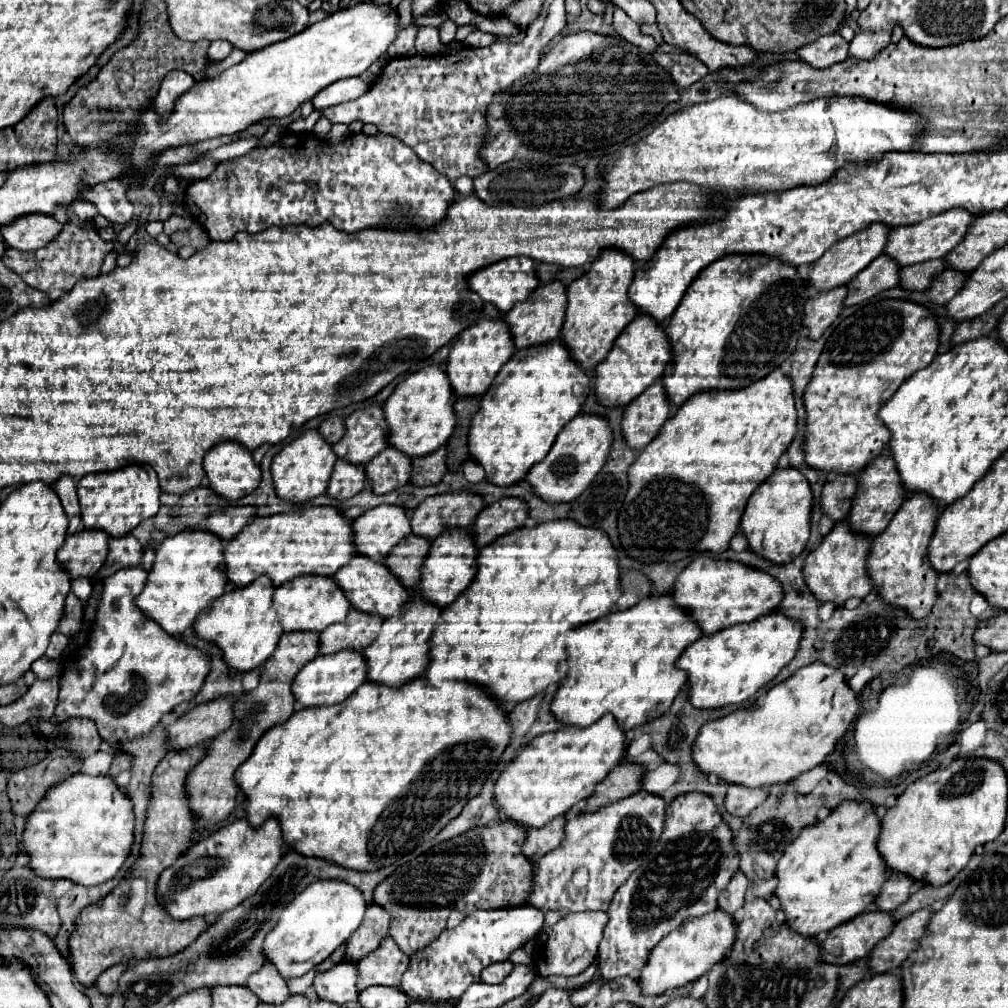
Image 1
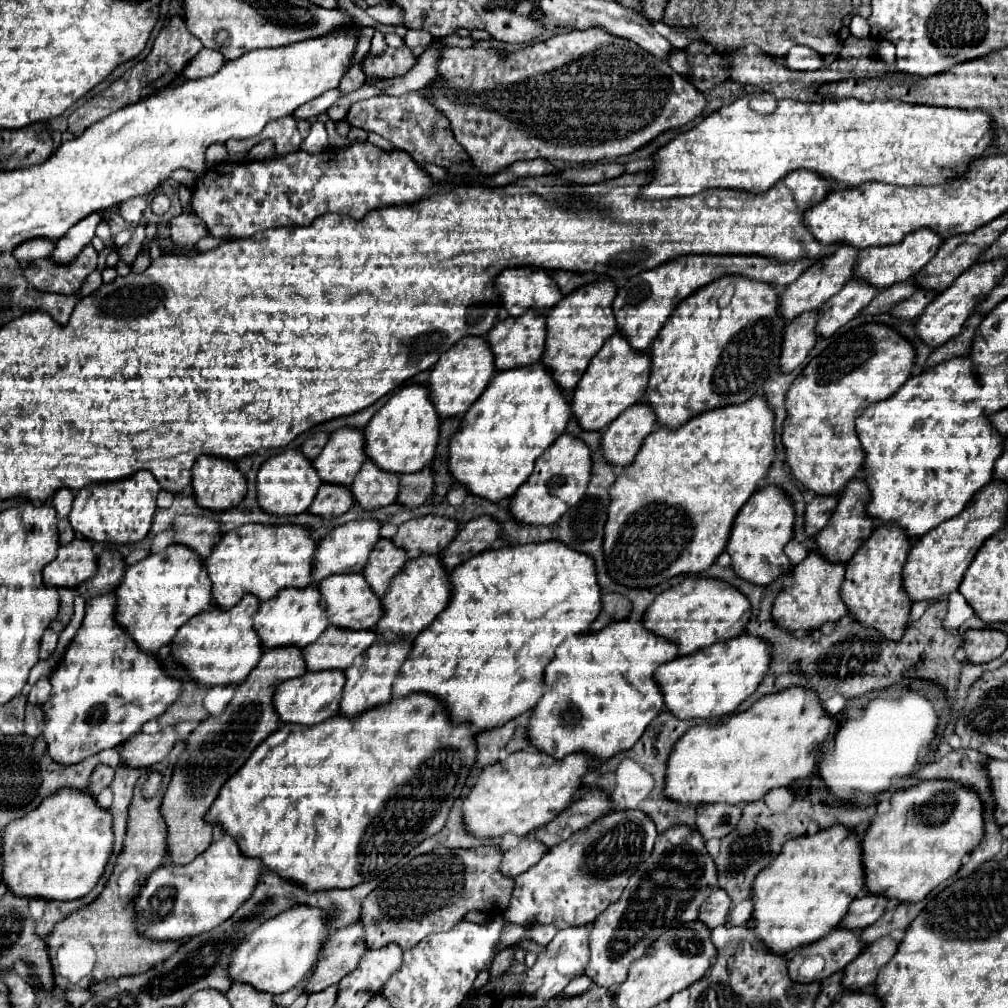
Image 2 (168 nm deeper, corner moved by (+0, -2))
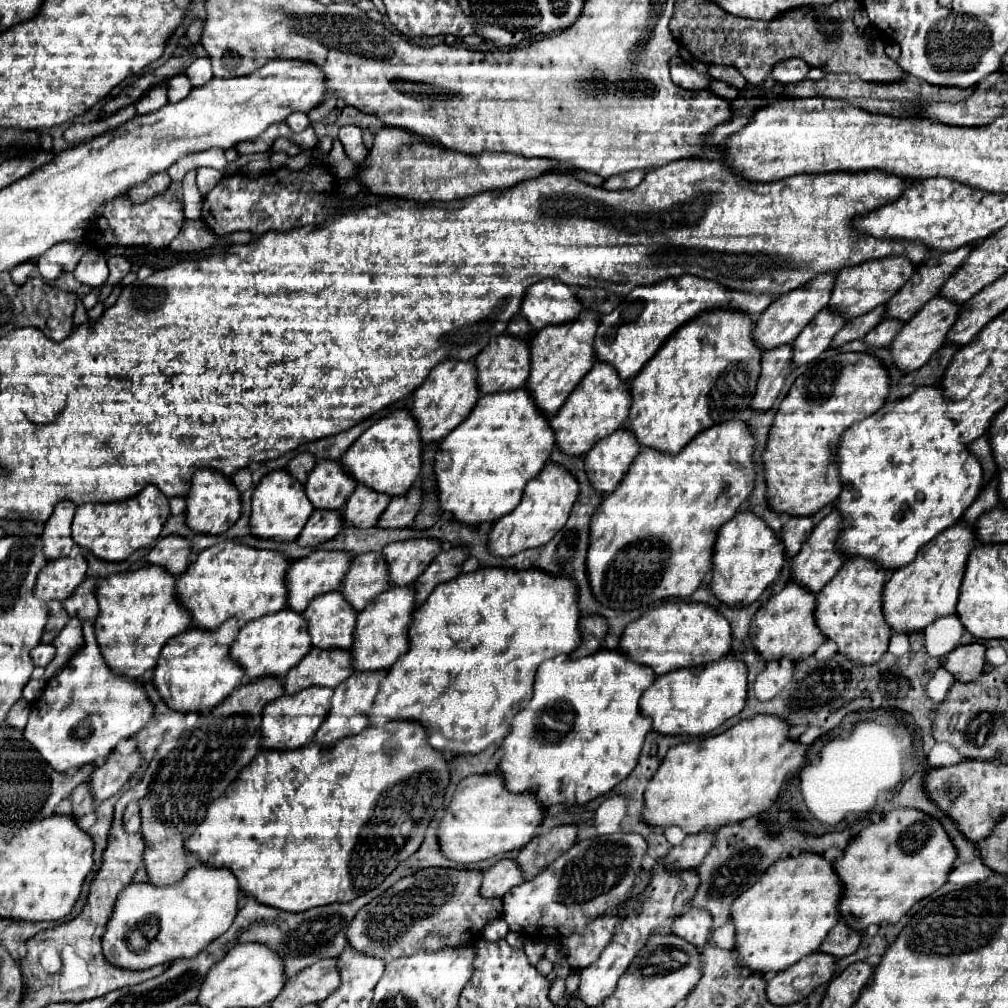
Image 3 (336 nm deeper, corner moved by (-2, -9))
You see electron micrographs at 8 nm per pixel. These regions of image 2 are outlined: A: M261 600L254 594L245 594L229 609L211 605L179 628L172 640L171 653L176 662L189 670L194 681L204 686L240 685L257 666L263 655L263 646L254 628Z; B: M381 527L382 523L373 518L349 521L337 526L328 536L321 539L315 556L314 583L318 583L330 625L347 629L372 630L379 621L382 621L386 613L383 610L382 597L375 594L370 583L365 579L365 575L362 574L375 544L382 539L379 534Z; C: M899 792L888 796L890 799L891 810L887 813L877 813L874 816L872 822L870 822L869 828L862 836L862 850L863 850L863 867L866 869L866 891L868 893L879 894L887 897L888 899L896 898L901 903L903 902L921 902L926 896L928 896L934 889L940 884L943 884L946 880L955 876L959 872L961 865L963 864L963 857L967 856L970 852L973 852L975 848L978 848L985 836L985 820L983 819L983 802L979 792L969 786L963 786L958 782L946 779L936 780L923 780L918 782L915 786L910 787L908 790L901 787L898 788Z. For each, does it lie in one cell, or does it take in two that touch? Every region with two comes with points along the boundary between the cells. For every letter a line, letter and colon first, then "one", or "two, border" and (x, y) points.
A: one
B: two, border (361, 573), (359, 571), (331, 573), (323, 577), (318, 583)
C: one

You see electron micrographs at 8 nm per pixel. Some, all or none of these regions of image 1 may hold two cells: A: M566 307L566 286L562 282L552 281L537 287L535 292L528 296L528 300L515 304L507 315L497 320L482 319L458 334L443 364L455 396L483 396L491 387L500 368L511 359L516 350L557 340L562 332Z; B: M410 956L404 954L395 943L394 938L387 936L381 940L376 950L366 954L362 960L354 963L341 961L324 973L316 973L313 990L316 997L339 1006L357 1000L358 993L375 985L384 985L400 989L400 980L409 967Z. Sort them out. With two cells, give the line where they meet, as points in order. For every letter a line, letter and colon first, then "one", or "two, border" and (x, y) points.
A: two, border (503, 316), (510, 333), (511, 344), (516, 349)
B: two, border (356, 963), (357, 978), (358, 992)

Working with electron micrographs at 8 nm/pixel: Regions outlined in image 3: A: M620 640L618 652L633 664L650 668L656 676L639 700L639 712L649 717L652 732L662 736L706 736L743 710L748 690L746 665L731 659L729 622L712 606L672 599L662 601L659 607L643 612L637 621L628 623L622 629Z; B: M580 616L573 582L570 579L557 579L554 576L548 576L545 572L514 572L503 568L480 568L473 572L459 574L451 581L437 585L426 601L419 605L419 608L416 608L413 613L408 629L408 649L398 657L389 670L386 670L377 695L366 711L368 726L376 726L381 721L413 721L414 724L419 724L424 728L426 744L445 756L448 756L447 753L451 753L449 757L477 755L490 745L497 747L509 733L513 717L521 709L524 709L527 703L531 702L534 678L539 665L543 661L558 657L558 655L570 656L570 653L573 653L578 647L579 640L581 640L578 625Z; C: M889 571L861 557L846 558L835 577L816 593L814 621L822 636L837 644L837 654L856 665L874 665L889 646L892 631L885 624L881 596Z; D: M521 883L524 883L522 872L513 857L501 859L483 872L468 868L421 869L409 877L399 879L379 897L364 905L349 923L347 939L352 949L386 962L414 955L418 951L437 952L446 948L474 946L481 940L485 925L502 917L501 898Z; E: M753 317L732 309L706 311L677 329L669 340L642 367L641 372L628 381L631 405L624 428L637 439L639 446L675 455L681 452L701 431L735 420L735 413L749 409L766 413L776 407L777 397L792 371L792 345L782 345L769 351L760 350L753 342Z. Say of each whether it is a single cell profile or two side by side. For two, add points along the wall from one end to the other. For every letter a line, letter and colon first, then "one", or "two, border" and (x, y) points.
A: two, border (729, 655), (699, 667), (677, 668), (656, 676)
B: one
C: one
D: two, border (483, 872), (478, 888), (479, 894), (483, 897), (500, 898)
E: two, border (764, 351), (760, 355), (760, 369), (757, 374), (756, 385), (748, 403), (749, 406)

